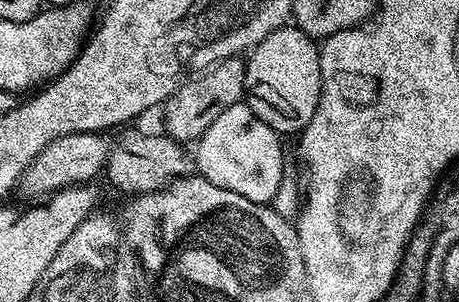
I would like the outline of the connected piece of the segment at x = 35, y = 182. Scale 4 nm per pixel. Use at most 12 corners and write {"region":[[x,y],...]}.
{"region":[[106,134],[57,137],[25,169],[18,194],[42,201],[104,174]]}

